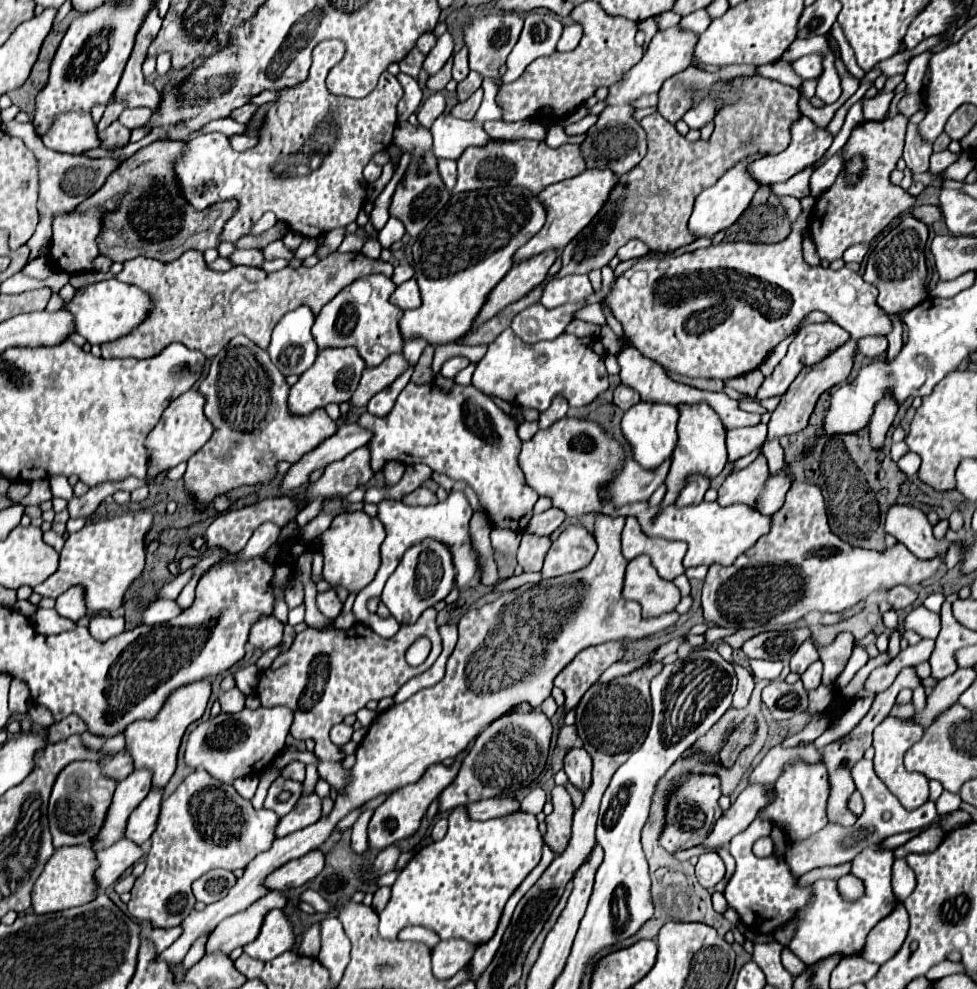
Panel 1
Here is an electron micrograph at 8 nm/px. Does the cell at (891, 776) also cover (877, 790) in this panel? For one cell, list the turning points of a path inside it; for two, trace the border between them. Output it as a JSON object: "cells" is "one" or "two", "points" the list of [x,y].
{"cells":"two","points":[[873,760],[873,767],[877,776],[888,786],[890,792],[898,798],[907,811],[912,812],[912,810],[916,810]]}

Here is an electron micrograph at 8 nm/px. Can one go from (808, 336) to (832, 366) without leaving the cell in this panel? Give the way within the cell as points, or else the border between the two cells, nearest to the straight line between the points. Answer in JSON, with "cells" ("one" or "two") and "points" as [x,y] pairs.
{"cells":"two","points":[[780,397],[786,393],[790,384],[794,382],[802,370],[821,362],[830,354],[838,351],[840,346],[843,346],[851,339]]}

